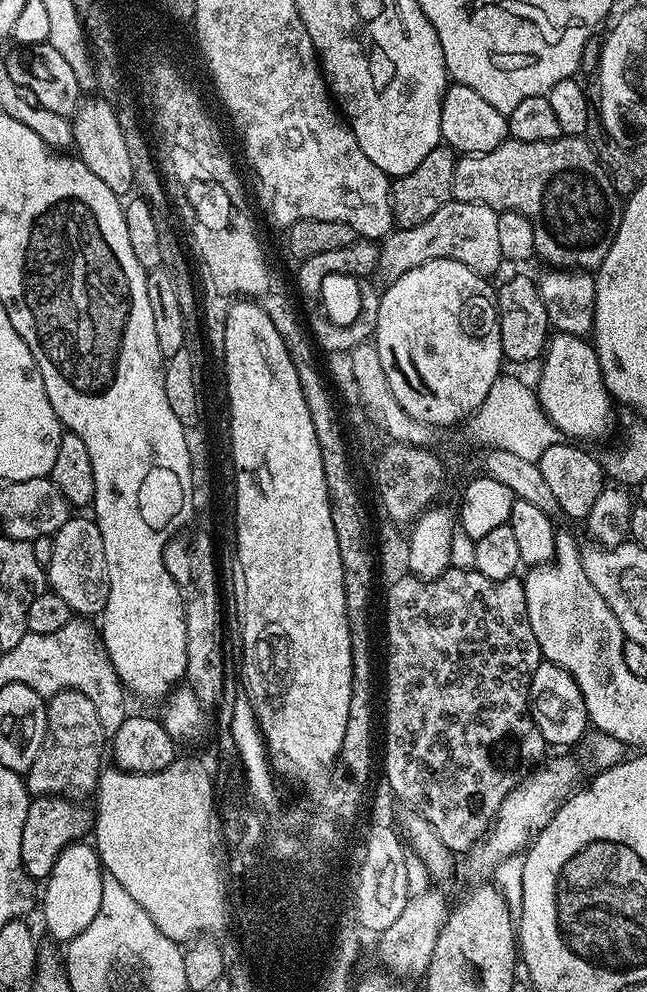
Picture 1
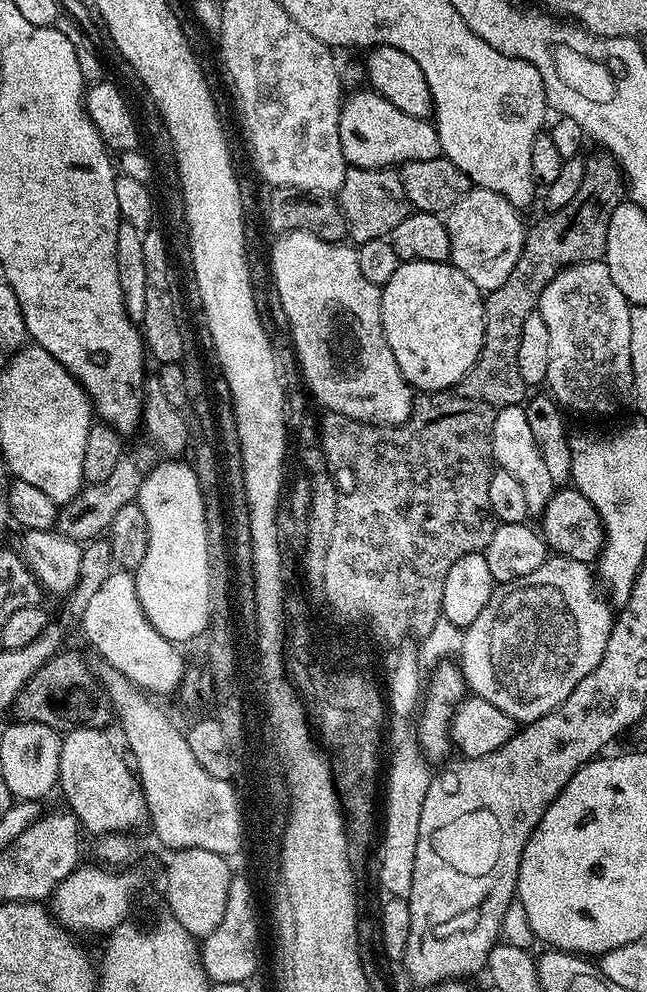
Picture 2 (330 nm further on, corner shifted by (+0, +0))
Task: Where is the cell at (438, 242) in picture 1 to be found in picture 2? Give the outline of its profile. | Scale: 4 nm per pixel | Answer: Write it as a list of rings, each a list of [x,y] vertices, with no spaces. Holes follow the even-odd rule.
[[[475,186],[469,187],[468,193],[446,213],[450,262],[485,293],[493,292],[510,278],[510,270],[514,270],[514,262],[522,254],[526,224],[520,221],[520,216],[521,209],[515,208],[502,194]]]

